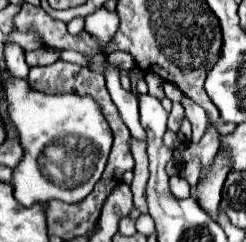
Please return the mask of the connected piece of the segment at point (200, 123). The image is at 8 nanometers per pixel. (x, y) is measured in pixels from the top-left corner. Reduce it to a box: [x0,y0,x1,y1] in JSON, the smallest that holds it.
[182,96,210,142]

